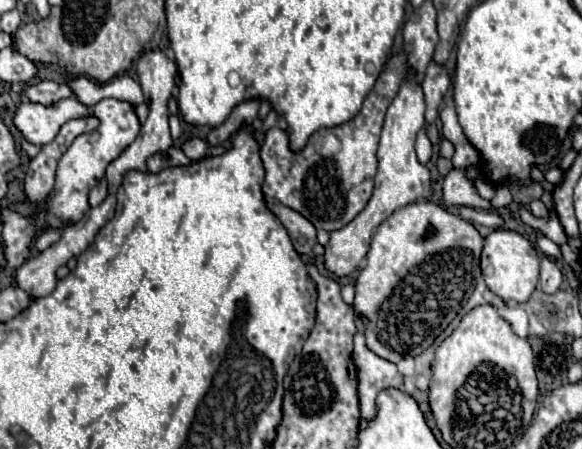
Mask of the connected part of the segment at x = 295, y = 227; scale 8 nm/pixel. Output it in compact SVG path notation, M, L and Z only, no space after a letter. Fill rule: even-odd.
M268 203L268 205L276 213L276 217L280 217L282 225L288 229L292 243L296 245L296 251L300 255L310 255L314 245L316 245L314 225L306 217L296 213L294 209L288 209L286 205L280 205L280 203Z

